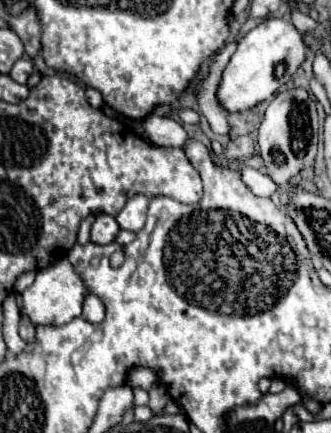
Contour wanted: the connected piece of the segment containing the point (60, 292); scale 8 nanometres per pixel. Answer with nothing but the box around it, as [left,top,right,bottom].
[20,258,84,326]

